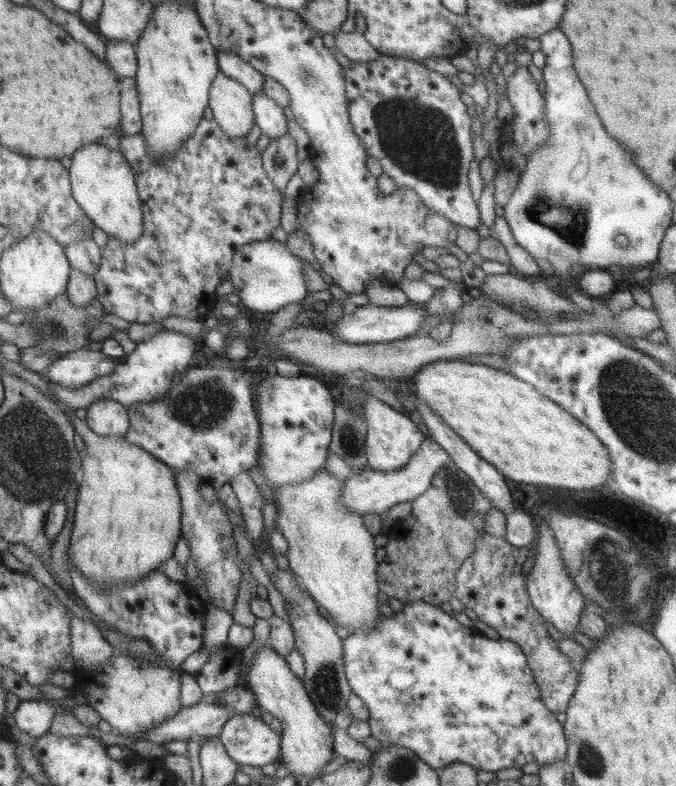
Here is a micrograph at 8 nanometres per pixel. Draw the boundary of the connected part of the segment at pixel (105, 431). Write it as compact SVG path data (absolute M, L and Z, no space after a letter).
M108 398L91 404L86 411L84 421L97 436L124 436L130 425L126 408Z

